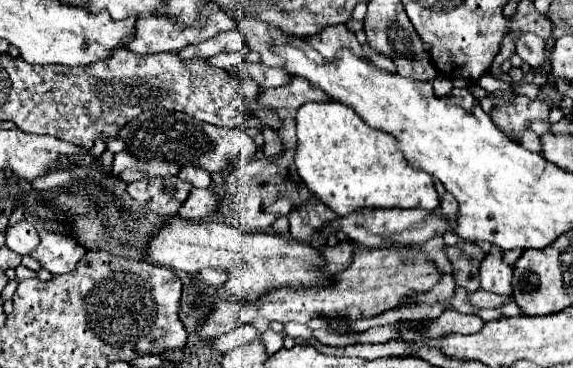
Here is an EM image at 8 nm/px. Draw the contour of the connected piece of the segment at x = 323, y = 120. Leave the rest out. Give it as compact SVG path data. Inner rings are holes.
M307 102L297 110L295 166L307 188L337 216L363 206L377 208L423 208L435 210L437 192L433 178L413 168L399 154L391 134L367 126L349 106L341 102Z

